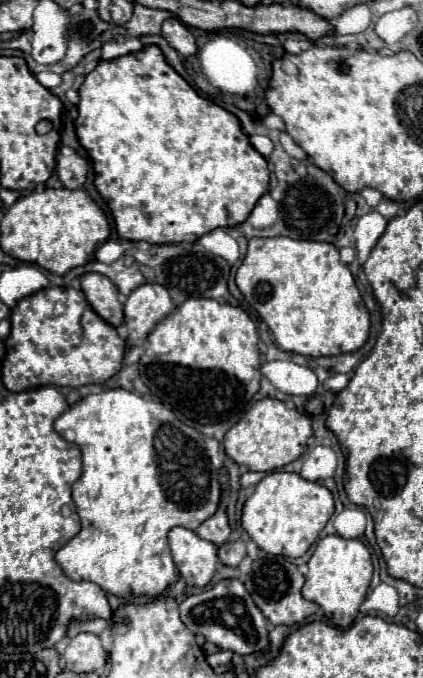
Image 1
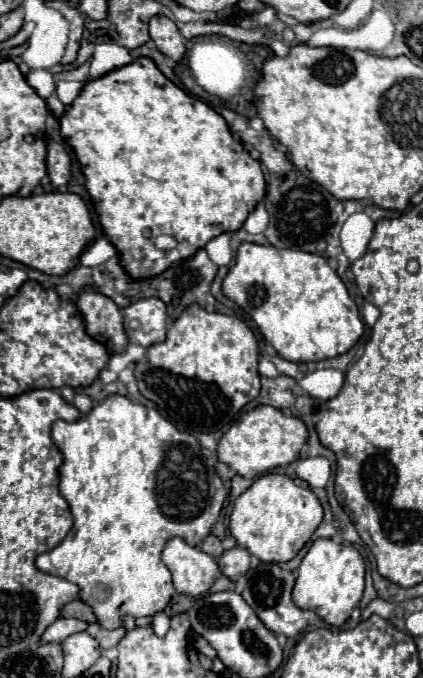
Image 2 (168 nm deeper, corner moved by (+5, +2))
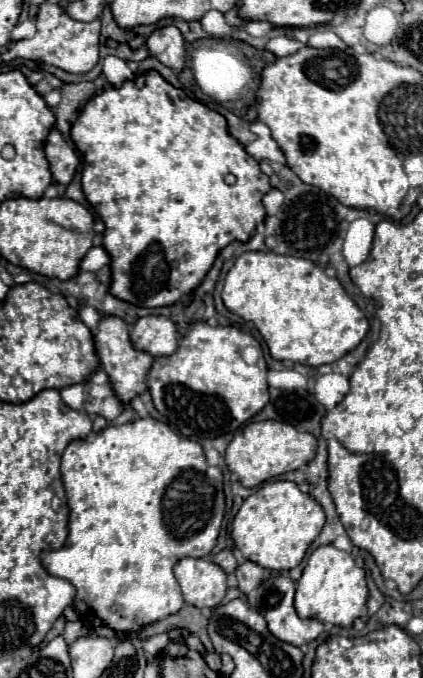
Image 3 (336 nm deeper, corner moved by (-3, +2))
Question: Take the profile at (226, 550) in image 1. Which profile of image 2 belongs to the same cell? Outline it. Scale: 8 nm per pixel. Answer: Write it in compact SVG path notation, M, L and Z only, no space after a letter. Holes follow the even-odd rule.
M234 546L230 550L224 550L224 554L218 558L218 566L220 566L224 576L228 576L230 580L236 580L238 576L248 572L250 554L248 554L248 550L244 550L240 546Z

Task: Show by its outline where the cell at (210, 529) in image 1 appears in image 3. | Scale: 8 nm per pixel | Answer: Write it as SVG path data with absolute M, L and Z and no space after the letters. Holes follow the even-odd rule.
M222 550L220 554L216 554L214 558L212 558L224 572L234 572L236 568L238 568L238 564L236 564L236 558L234 558L234 554L230 552L230 550Z

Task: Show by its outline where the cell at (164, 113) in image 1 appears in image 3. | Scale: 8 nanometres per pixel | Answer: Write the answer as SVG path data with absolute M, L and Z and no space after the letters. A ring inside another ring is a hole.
M158 72L88 100L72 124L72 140L86 160L82 190L106 226L102 246L112 260L110 294L132 306L160 308L182 302L200 286L220 250L230 242L248 242L256 224L266 218L262 196L270 192L270 180L228 134L224 116L188 98ZM226 174L236 176L234 186L224 182Z

